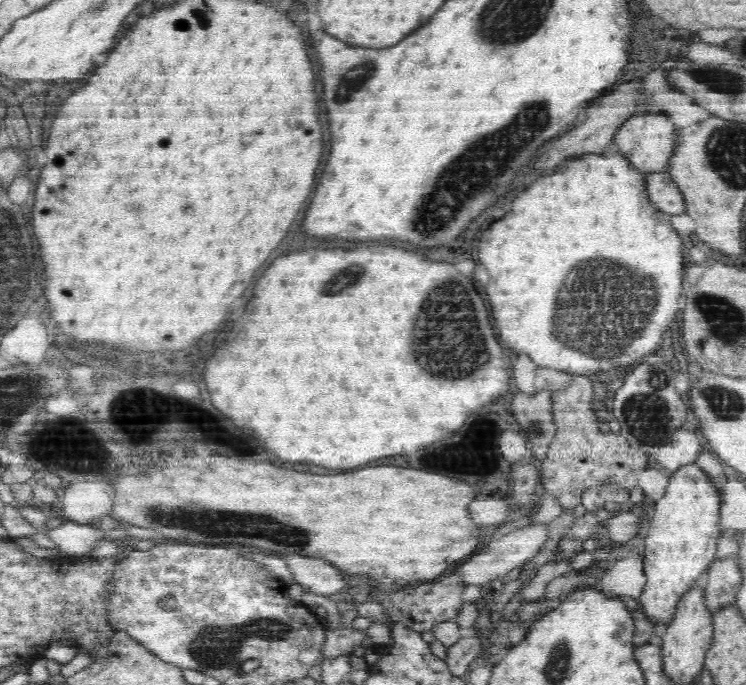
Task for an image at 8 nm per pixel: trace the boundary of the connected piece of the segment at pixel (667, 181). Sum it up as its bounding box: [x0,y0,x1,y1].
[648,172,686,215]

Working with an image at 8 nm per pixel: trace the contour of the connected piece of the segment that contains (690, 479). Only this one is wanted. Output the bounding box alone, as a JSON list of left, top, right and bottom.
[639,461,724,622]

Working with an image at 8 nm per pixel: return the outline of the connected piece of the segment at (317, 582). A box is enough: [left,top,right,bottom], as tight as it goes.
[284,554,350,595]

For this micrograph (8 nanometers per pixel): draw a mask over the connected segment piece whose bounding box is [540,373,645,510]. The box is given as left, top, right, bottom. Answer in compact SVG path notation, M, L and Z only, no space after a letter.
M570 373L570 380L564 388L554 390L549 397L551 398L551 413L557 431L555 437L549 444L546 456L541 464L540 480L548 494L554 495L561 499L566 510L574 510L574 504L580 500L583 488L594 483L601 483L602 480L616 479L622 485L633 489L637 484L636 472L643 466L610 466L610 456L614 456L614 452L610 452L608 448L612 446L608 435L614 435L612 432L604 435L598 430L598 421L593 411L589 409L589 402L593 395L591 379L588 375L581 375L578 373Z

